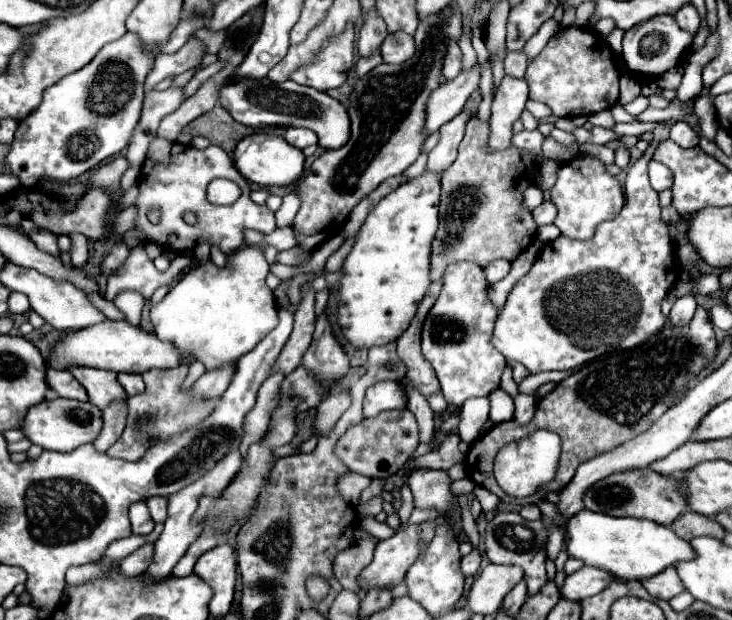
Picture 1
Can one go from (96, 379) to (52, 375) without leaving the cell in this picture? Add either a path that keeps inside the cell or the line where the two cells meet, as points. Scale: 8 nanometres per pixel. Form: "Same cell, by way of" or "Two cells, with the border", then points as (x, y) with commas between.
Two cells, with the border (67, 369), (86, 388), (88, 394), (88, 401)

